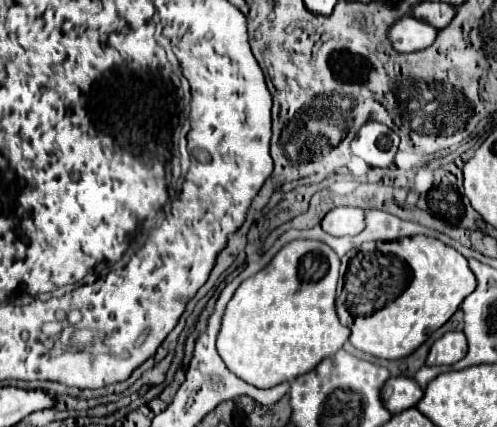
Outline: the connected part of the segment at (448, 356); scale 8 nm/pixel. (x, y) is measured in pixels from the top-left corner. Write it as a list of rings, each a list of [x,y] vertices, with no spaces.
[[[449,331],[431,345],[427,365],[453,365],[467,353],[467,339],[463,331]]]

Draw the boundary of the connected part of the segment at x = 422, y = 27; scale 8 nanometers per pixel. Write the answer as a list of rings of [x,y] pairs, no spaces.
[[[401,19],[389,29],[389,39],[397,51],[403,53],[413,53],[419,49],[427,49],[435,43],[437,29],[427,25],[425,21],[419,19]]]

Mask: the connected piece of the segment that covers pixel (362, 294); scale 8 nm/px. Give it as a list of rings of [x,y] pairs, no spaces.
[[[415,235],[387,243],[363,243],[341,257],[341,283],[337,285],[335,309],[339,321],[351,329],[349,341],[355,349],[381,359],[401,359],[411,355],[435,329],[447,323],[463,299],[475,291],[475,285],[475,275],[465,257],[439,239]]]

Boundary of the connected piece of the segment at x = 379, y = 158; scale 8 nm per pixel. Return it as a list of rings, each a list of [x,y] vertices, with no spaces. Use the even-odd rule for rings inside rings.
[[[365,123],[351,141],[351,153],[371,167],[389,167],[399,147],[399,135],[381,123]]]

